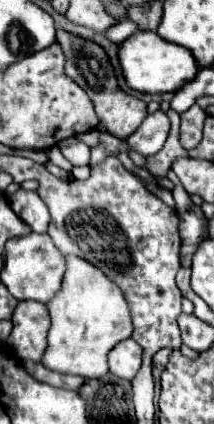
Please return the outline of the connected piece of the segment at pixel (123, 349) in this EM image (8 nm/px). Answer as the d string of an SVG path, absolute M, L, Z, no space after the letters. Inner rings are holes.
M132 340L118 342L116 348L108 354L108 366L114 376L132 380L142 364L142 348Z

